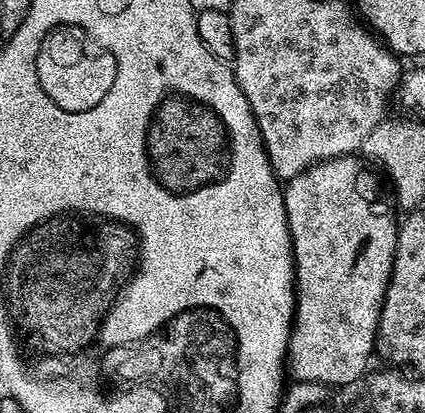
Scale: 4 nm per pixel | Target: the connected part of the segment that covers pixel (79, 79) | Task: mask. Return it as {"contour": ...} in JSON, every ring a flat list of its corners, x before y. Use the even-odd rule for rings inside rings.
{"contour":[[63,34,51,35,51,39,45,41,39,57,39,75,41,75,41,89,47,95,47,101,56,104,60,112,67,114,83,114,94,108,99,108,101,99,109,95,109,87,113,87,113,79,117,75,117,63,115,57,106,51,93,51,82,49,75,57,61,58,55,54,55,42,63,40]]}

